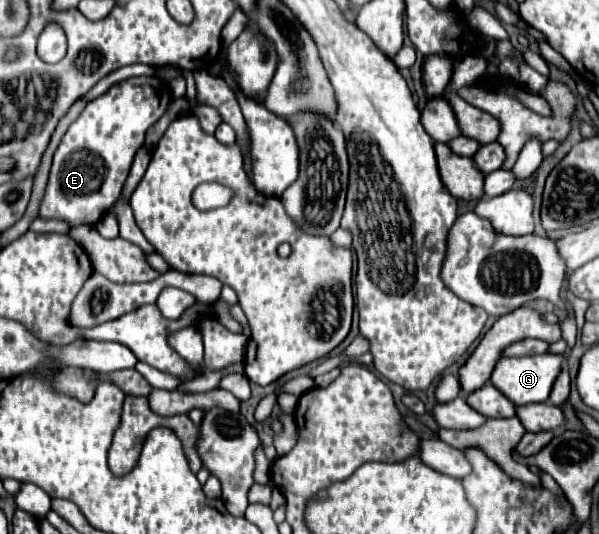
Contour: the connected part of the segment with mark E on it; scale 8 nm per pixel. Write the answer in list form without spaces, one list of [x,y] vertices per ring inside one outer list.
[[[137,76],[137,78],[123,80],[115,86],[111,86],[99,98],[91,100],[85,106],[85,110],[79,114],[79,118],[69,126],[69,130],[61,138],[61,144],[55,150],[45,198],[43,198],[41,208],[39,208],[39,216],[43,216],[43,218],[63,218],[63,220],[69,220],[71,226],[75,226],[75,224],[89,224],[89,226],[97,224],[97,220],[101,216],[105,216],[107,210],[111,208],[111,204],[115,204],[115,200],[119,198],[121,188],[123,188],[127,174],[131,170],[135,152],[145,142],[147,128],[153,126],[165,114],[169,102],[171,102],[171,96],[169,96],[167,82],[157,78],[157,76]]]

